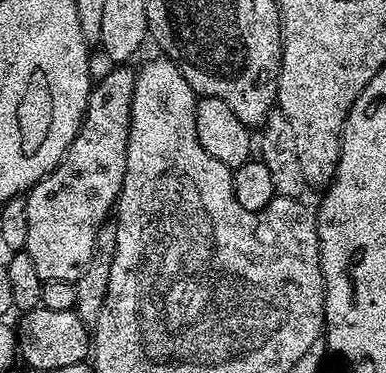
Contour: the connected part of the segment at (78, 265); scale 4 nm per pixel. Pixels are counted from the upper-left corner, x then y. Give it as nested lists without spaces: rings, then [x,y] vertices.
[[[125,65],[114,66],[107,77],[96,80],[92,84],[85,120],[81,122],[75,141],[67,149],[67,153],[59,161],[59,165],[39,180],[25,195],[27,201],[27,245],[25,251],[31,257],[36,271],[42,281],[67,281],[76,283],[81,278],[87,265],[95,253],[96,234],[110,218],[121,198],[123,177],[127,173],[127,145],[129,126],[131,125],[131,101],[133,100],[134,72]]]

